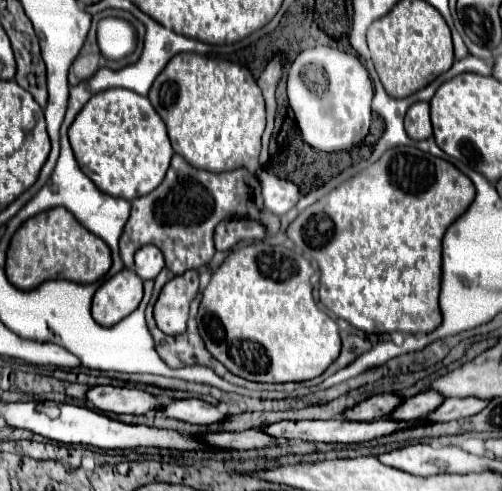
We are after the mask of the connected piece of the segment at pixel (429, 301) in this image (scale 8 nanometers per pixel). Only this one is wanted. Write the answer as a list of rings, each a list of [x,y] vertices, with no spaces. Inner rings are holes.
[[[394,147],[388,149],[376,163],[372,163],[368,169],[360,171],[358,175],[354,175],[352,179],[344,181],[340,187],[336,187],[334,191],[330,191],[322,201],[318,201],[314,207],[304,209],[294,223],[288,227],[286,235],[290,237],[290,241],[300,249],[310,253],[320,267],[320,301],[326,309],[330,309],[338,319],[346,319],[350,321],[356,329],[364,331],[364,333],[394,333],[394,331],[402,331],[402,333],[428,333],[434,331],[440,323],[442,323],[442,315],[440,315],[440,305],[438,305],[438,295],[440,295],[440,279],[442,279],[442,237],[446,233],[446,229],[470,207],[470,203],[476,197],[476,189],[472,185],[472,181],[460,171],[456,169],[452,163],[438,159],[430,153],[424,153],[416,147]]]

